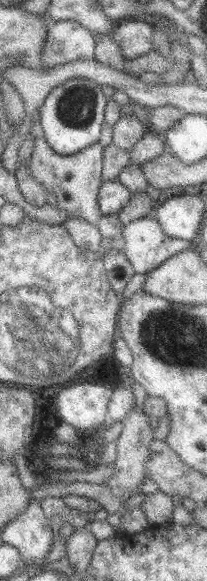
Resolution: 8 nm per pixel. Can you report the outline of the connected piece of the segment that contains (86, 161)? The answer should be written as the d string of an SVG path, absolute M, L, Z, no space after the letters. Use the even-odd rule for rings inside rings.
M44 136L34 139L34 146L28 161L30 176L49 190L56 199L55 207L65 211L67 218L81 218L92 223L100 233L100 250L105 253L110 249L123 251L123 225L117 215L102 215L98 209L97 196L101 182L101 151L99 142L84 147L73 155L59 155L54 152L44 140Z

